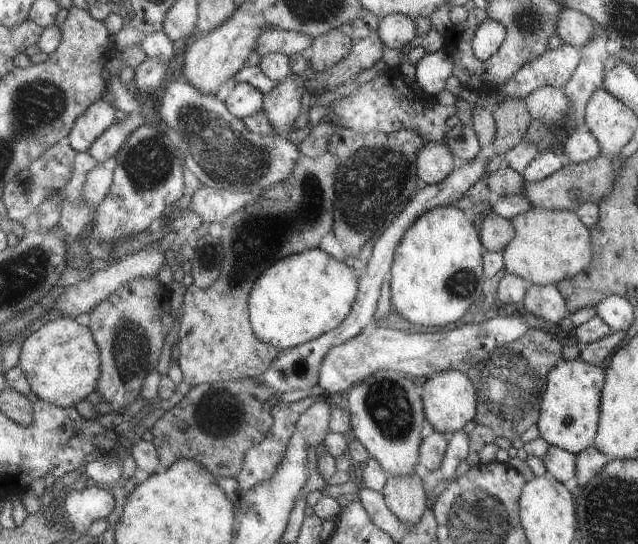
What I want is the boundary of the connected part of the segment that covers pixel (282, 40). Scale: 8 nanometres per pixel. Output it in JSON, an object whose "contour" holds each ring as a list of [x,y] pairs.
{"contour":[[[268,29],[257,40],[257,49],[254,51],[257,51],[260,56],[275,52],[287,56],[295,53],[307,54],[311,43],[313,43],[313,38],[303,32]]]}

